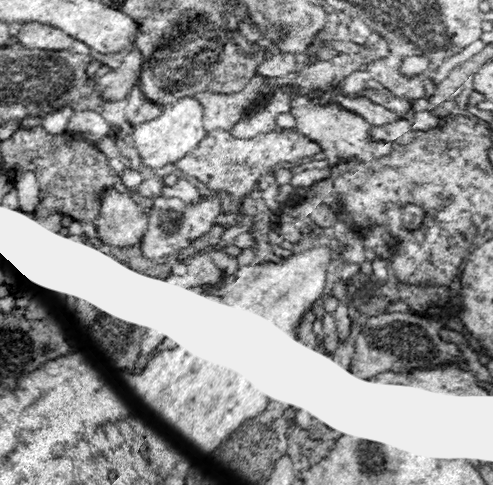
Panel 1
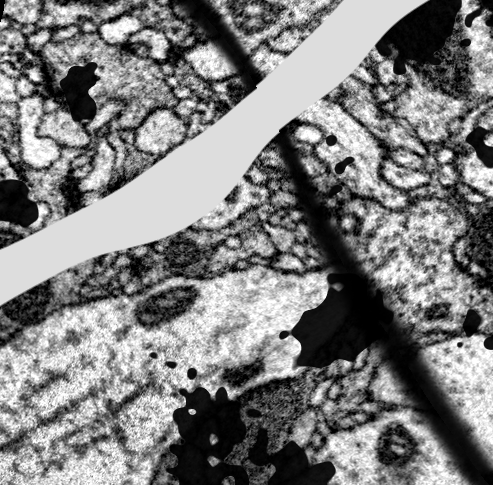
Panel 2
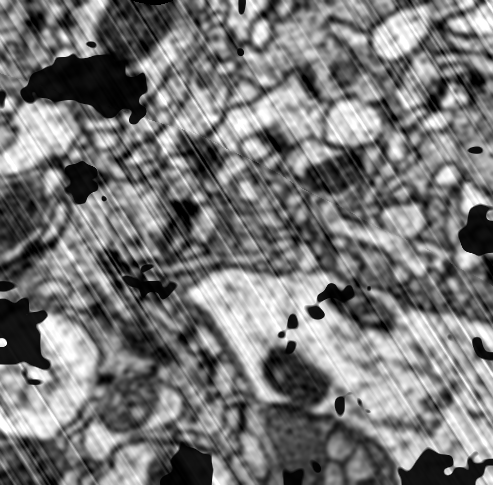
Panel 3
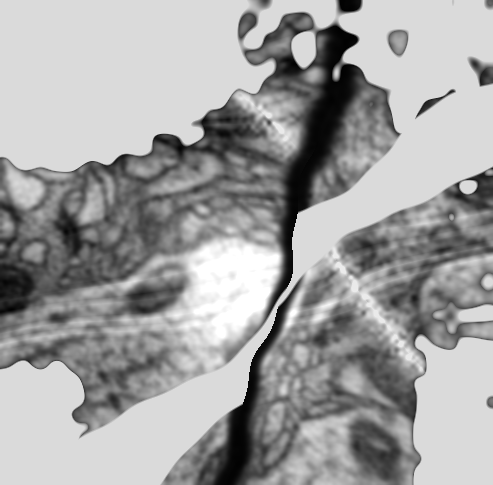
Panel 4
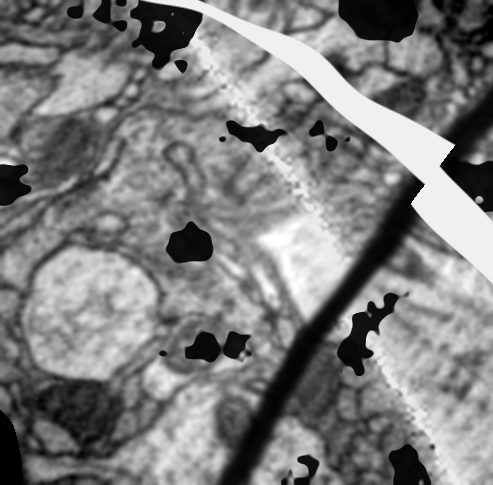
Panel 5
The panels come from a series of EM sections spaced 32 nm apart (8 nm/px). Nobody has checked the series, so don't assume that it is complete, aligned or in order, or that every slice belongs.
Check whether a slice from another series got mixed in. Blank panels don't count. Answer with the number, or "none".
none

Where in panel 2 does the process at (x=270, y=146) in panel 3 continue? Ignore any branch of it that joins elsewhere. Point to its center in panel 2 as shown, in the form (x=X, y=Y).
(x=308, y=134)

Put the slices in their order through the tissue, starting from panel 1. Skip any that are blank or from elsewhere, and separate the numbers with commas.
1, 2, 4, 5, 3

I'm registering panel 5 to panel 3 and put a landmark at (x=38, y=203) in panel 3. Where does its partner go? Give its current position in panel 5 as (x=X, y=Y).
(x=91, y=138)

